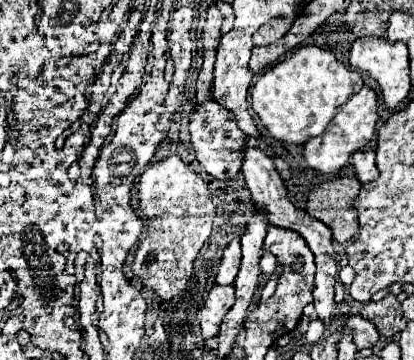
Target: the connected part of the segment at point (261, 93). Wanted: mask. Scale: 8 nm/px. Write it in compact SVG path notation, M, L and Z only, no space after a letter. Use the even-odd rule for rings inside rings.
M300 47L298 51L294 51L290 57L286 57L284 61L280 61L278 65L274 65L272 69L268 69L258 83L252 89L252 109L256 111L256 115L260 117L262 125L268 129L268 133L284 143L296 143L296 145L304 145L308 139L318 137L324 133L324 129L328 127L328 123L336 117L336 113L340 111L340 107L358 93L358 89L362 89L362 77L356 71L350 71L344 63L340 63L330 51L324 51L320 47Z

